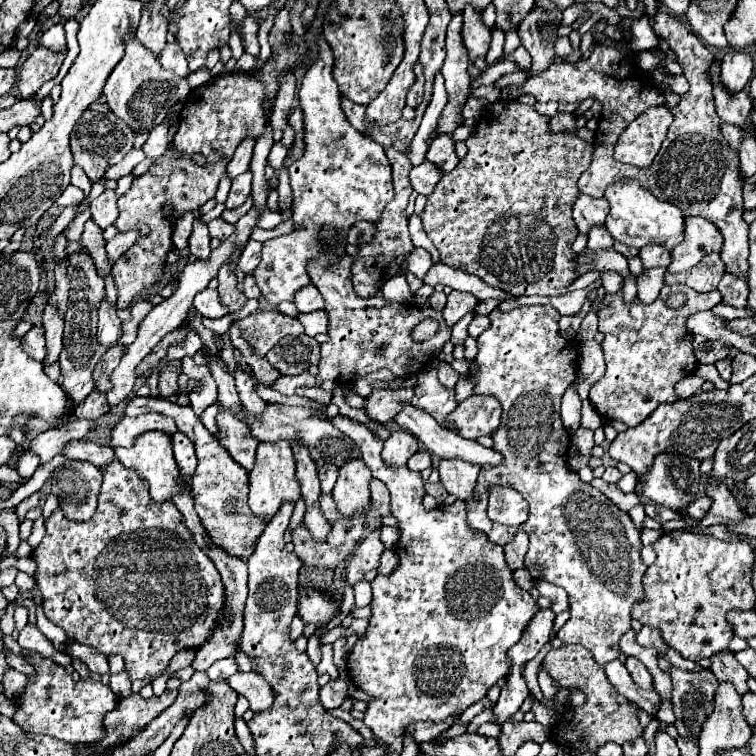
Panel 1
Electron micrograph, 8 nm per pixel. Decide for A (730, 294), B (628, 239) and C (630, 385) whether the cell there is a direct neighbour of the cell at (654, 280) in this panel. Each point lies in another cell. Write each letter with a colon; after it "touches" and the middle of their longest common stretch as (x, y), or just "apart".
A: apart
B: apart
C: touches (653, 301)

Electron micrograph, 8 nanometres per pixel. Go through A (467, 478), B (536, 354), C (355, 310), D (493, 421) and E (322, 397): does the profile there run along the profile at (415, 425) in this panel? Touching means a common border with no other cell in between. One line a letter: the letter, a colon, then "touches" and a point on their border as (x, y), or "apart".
A: touches (459, 459)
B: touches (494, 465)
C: apart
D: touches (462, 436)
E: apart

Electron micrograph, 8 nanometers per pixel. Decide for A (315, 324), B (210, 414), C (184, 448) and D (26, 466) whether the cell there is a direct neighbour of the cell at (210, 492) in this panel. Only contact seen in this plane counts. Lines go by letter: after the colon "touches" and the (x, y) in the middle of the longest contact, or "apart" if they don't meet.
A: apart
B: touches (205, 426)
C: touches (194, 449)
D: apart

